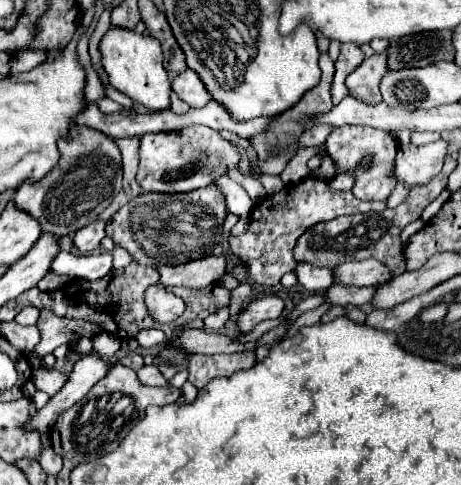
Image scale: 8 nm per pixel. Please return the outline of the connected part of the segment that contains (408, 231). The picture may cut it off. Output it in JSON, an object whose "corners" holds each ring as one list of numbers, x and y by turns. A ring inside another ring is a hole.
{"corners":[[418,219,417,221,406,226,400,234,401,240,403,240,402,244,402,255,404,256,404,249,408,243,409,237,421,230,425,226,425,223,422,219]]}

